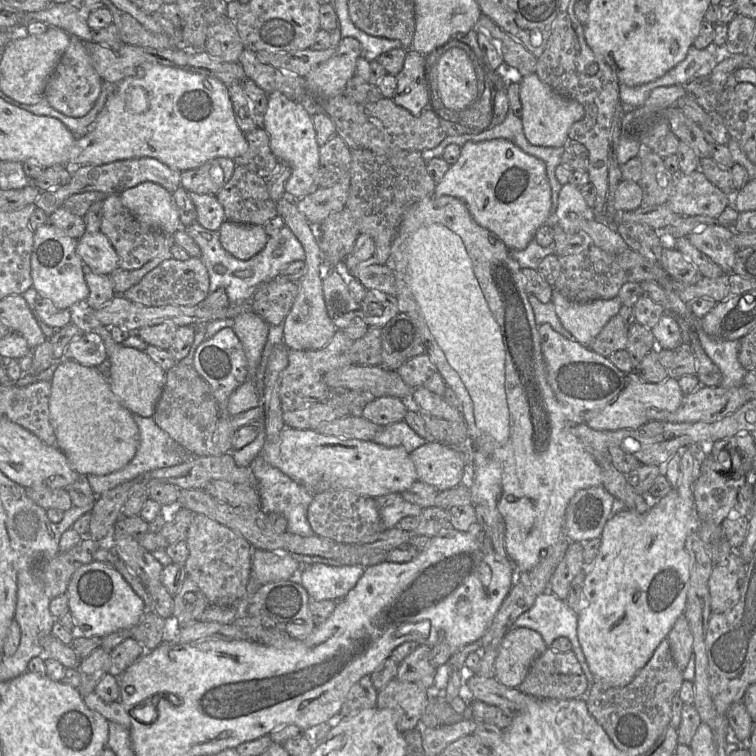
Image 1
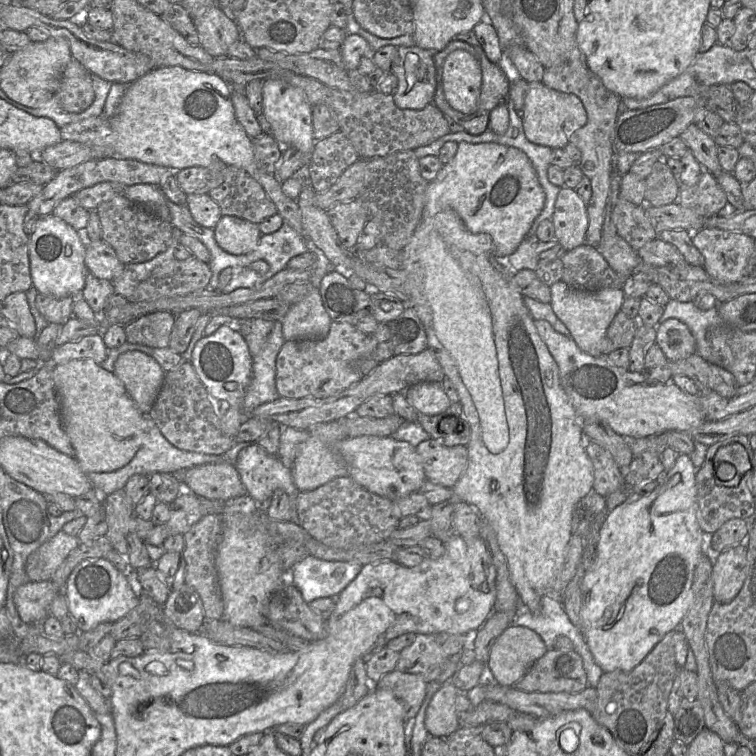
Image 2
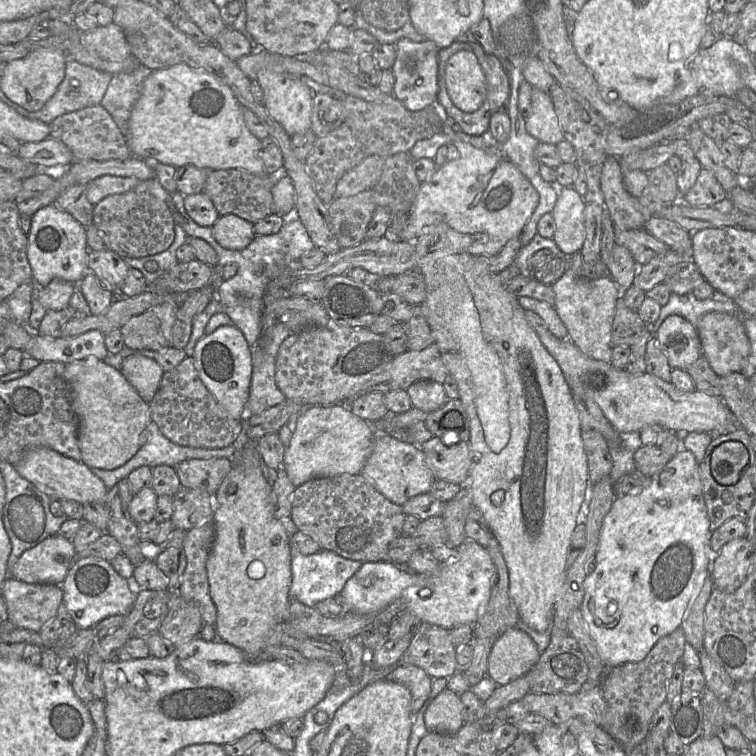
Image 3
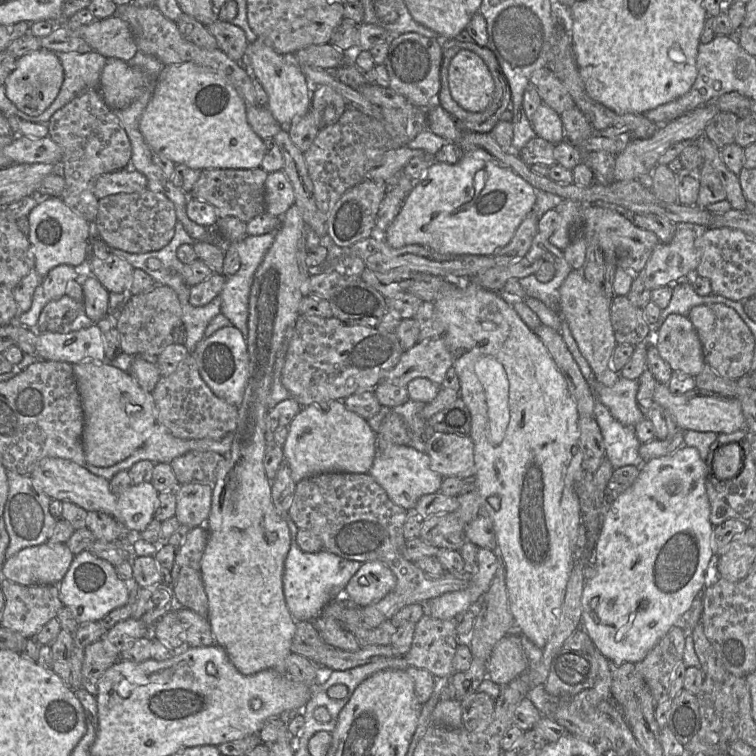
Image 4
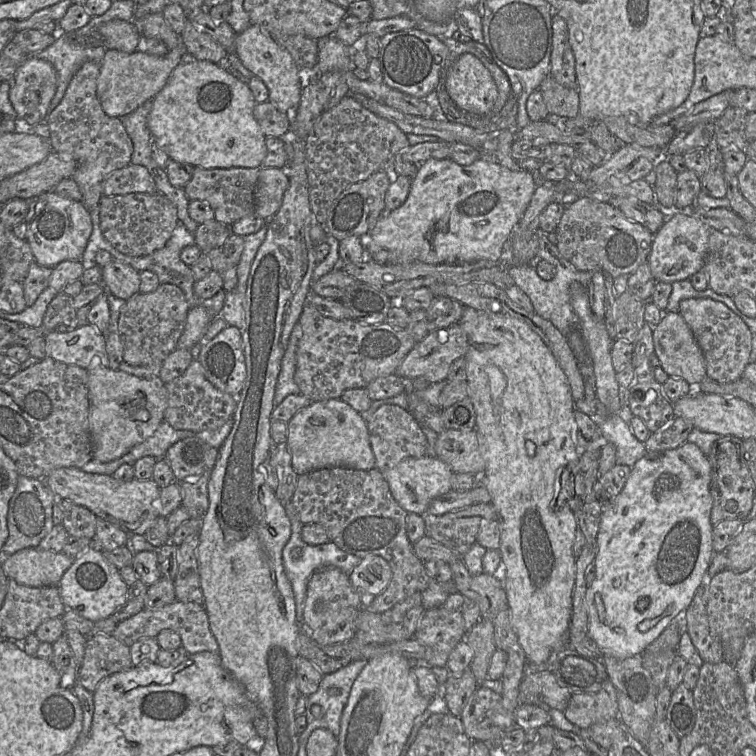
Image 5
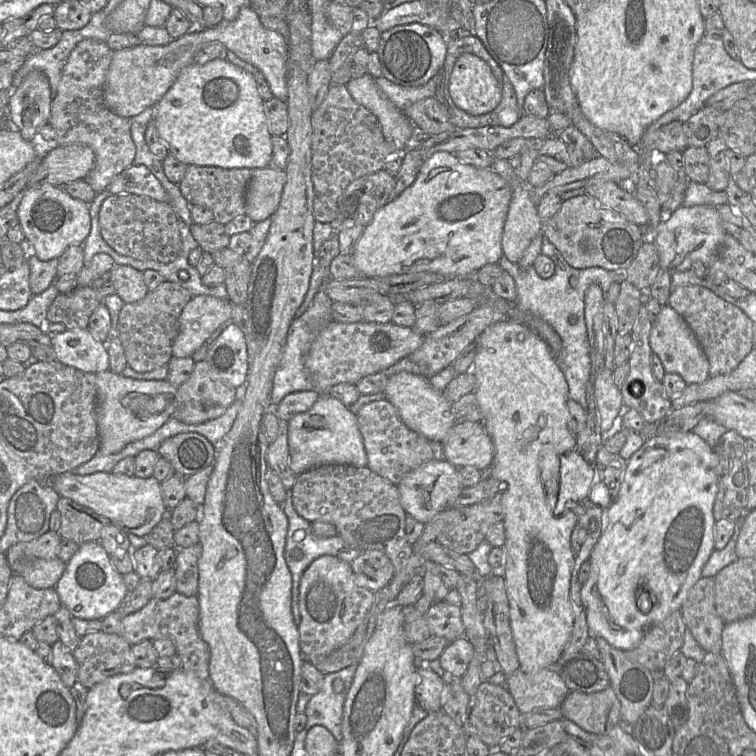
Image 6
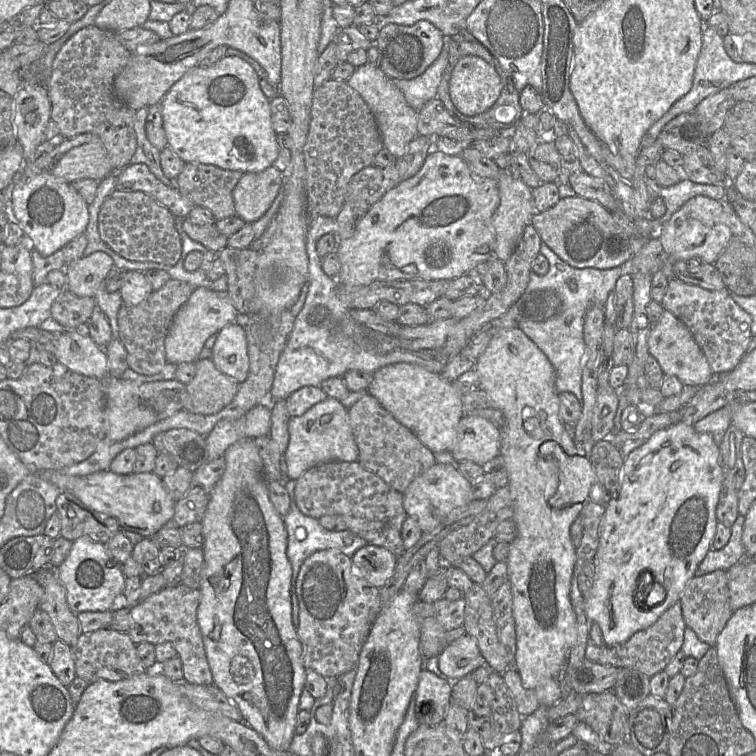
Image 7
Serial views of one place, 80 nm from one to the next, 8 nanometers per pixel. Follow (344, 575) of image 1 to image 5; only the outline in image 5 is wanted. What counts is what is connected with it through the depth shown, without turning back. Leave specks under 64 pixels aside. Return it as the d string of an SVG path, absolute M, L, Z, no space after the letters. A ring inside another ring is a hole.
M291 501L283 504L285 513L291 524L291 534L288 542L283 548L282 551L282 561L284 570L288 580L291 583L292 591L295 600L295 612L297 622L302 625L303 614L304 614L304 606L305 606L305 598L307 592L307 585L311 576L318 570L328 568L328 567L336 567L343 571L345 574L349 575L351 571L360 563L361 559L353 554L347 553L341 550L337 545L333 542L328 542L321 545L309 545L306 544L301 537L301 531L304 524L297 517ZM294 548L300 548L302 555L299 559L293 559L291 556L291 552Z

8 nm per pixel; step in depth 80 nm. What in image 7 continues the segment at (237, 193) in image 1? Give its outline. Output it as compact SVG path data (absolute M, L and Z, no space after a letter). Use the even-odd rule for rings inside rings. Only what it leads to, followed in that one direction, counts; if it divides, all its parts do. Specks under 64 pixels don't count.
M185 163L174 183L195 206L209 209L215 220L221 220L236 215L233 190L243 174L212 164Z

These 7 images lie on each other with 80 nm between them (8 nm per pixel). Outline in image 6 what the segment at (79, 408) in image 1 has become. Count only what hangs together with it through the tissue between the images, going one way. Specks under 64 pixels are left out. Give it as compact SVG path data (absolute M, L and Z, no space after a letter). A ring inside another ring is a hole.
M111 370L95 374L97 386L96 419L99 451L105 455L120 452L127 444L153 434L177 406L177 387L165 380L137 380Z

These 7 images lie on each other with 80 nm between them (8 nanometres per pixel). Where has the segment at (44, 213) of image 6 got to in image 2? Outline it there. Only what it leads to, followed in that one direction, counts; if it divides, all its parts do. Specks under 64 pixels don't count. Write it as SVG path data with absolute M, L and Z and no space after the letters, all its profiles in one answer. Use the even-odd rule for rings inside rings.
M53 214L41 216L32 234L29 236L29 264L32 285L38 293L54 298L64 298L81 294L85 285L88 269L85 265L86 240L83 232L76 231L72 226Z

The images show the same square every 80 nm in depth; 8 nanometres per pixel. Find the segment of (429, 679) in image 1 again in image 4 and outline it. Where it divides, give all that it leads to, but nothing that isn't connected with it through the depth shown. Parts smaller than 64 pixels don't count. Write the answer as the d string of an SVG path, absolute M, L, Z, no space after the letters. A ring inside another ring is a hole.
M424 614L416 623L410 649L404 655L409 666L425 669L434 677L449 677L453 672L453 657L461 640L457 634L458 618L441 620Z

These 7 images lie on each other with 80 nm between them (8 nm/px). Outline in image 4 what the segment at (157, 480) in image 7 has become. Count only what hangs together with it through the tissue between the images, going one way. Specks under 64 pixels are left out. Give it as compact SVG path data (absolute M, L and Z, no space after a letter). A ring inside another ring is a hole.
M45 457L38 461L30 476L52 500L70 501L88 512L104 512L112 516L133 537L139 536L154 519L159 492L151 482L132 484L121 494L115 495L110 490L110 481L92 474L86 467L73 461L56 457Z

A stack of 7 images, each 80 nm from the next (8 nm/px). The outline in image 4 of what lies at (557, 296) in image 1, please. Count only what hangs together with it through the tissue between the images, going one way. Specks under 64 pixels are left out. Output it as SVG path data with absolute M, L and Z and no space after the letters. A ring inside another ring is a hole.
M575 269L565 278L559 291L559 313L592 369L595 381L603 386L613 386L619 373L612 367L612 355L617 345L610 317L612 298L605 295L603 286L590 283L585 279L582 270Z

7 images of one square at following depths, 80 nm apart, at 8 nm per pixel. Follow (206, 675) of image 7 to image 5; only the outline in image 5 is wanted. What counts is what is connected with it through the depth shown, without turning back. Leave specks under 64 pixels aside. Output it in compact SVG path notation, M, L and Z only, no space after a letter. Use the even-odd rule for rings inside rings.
M175 600L173 603L162 608L143 609L134 616L119 622L112 636L126 646L131 647L140 639L156 638L165 629L173 630L179 635L181 646L189 655L204 651L219 653L219 647L210 630L204 606L193 602Z

